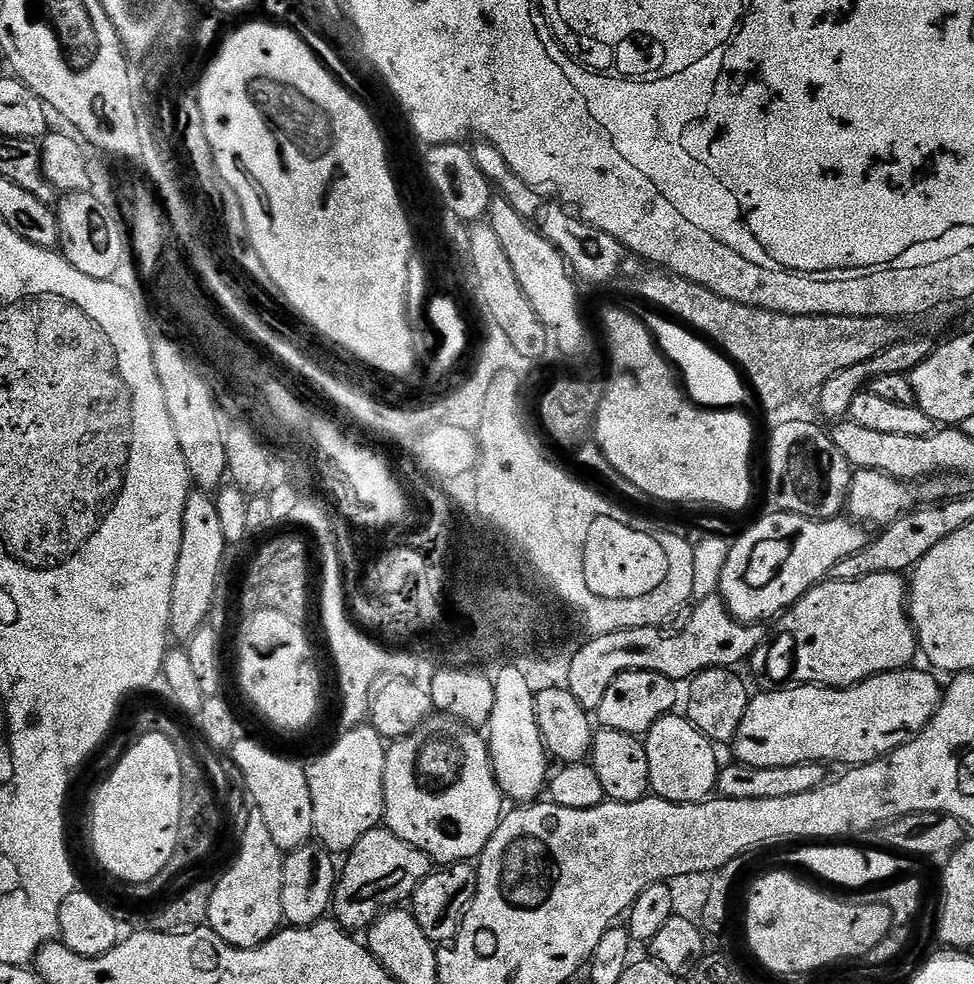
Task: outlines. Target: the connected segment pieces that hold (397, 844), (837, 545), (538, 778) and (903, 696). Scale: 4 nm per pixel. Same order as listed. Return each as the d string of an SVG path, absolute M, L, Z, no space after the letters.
M387 826L370 829L352 851L347 853L345 864L336 882L336 893L332 895L331 911L336 923L349 930L367 930L382 913L403 905L416 888L434 871L434 861L418 846L402 842Z
M772 510L769 516L764 516L761 518L757 524L752 524L744 533L741 534L737 540L733 539L731 541L731 548L729 550L729 557L726 558L726 564L722 569L721 582L719 586L718 595L724 604L730 610L730 614L736 620L741 620L743 624L756 624L757 622L764 622L767 616L772 616L771 618L776 618L781 615L785 610L792 607L805 596L815 584L820 583L821 580L831 577L834 566L840 561L845 560L847 556L853 556L854 554L863 550L864 545L868 543L870 536L869 533L864 533L865 529L861 527L859 523L853 522L848 518L833 518L831 520L812 520L809 516L803 516L797 512L781 512L779 510Z
M515 666L495 673L494 710L486 725L486 739L496 781L509 801L516 800L512 802L535 801L539 797L536 795L545 791L550 776L550 753L538 730L538 718L534 714L535 697L536 694L531 692L529 684Z
M917 666L896 668L892 672L879 672L851 688L826 688L819 684L803 686L776 686L772 692L760 692L748 701L748 709L738 726L738 734L732 739L730 751L741 764L748 766L798 766L802 762L815 764L844 764L859 766L881 760L895 748L902 747L907 740L932 721L932 715L940 708L942 684Z

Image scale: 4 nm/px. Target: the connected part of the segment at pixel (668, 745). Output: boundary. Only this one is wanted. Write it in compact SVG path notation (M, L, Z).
M669 714L654 722L654 726L643 737L646 758L650 758L650 788L655 795L679 804L701 804L716 792L716 783L720 777L722 760L716 757L717 745L713 744L697 730L687 715Z

